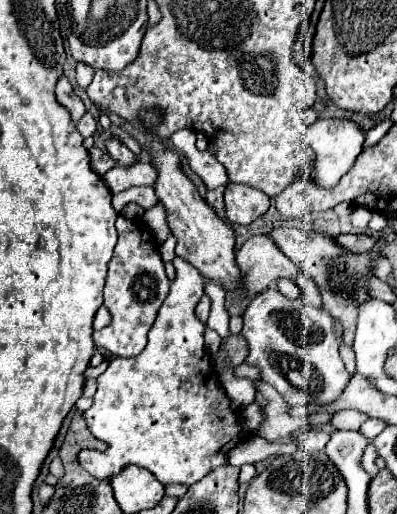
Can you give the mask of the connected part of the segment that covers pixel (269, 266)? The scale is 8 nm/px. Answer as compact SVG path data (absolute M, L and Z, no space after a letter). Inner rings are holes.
M265 234L251 236L237 252L237 266L241 270L243 288L247 294L259 294L273 286L277 278L291 278L299 274L299 268L283 256L283 252Z

